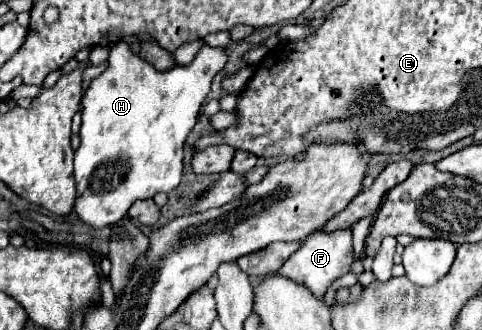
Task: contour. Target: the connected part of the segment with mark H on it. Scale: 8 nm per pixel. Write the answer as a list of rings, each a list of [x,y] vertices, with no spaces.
[[[127,42],[111,48],[109,68],[91,82],[81,100],[81,144],[75,150],[75,212],[85,224],[93,228],[113,226],[135,200],[177,188],[183,170],[185,138],[197,122],[213,76],[225,62],[225,50],[205,46],[189,66],[157,72],[135,56]]]

